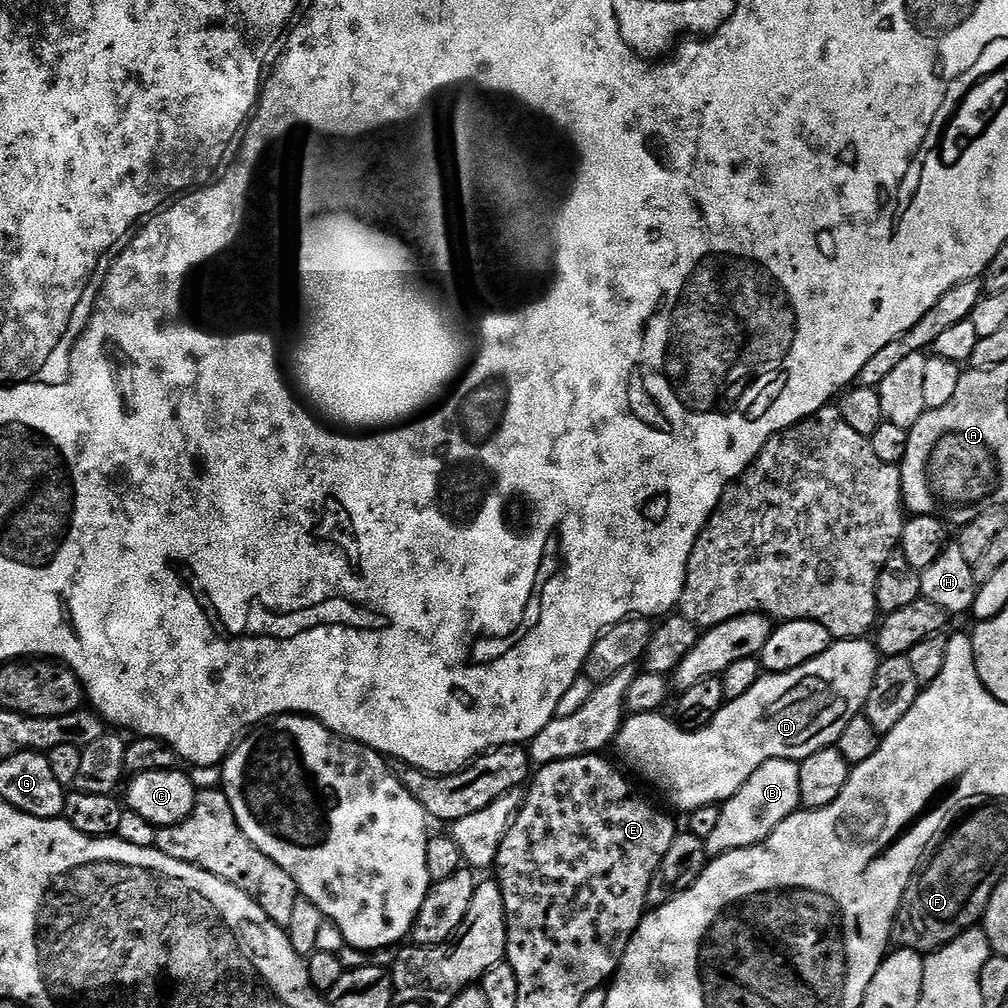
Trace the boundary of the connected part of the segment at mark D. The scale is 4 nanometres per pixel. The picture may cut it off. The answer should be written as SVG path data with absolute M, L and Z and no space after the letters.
M871 639L837 640L822 654L818 654L818 658L806 662L806 666L798 666L798 670L790 670L789 672L769 672L761 675L760 680L754 682L754 686L750 686L750 690L746 690L746 694L742 694L742 698L734 698L733 700L727 701L724 707L718 710L718 714L708 723L708 727L706 728L685 730L680 727L675 719L669 718L669 720L667 720L664 714L660 712L629 715L620 726L620 732L614 741L614 749L616 748L617 754L620 755L638 775L645 776L658 791L664 792L665 798L668 799L681 814L687 814L694 810L698 810L702 806L710 806L711 804L723 805L724 801L729 800L729 798L750 778L750 774L754 774L754 770L758 770L758 766L762 766L767 760L795 760L799 762L806 758L810 758L810 754L814 754L817 750L833 747L836 740L842 734L842 730L846 730L846 725L849 724L854 717L863 713L864 706L870 698L872 684L876 681L876 671L878 670L881 659L882 657L880 653L876 651L876 645Z

